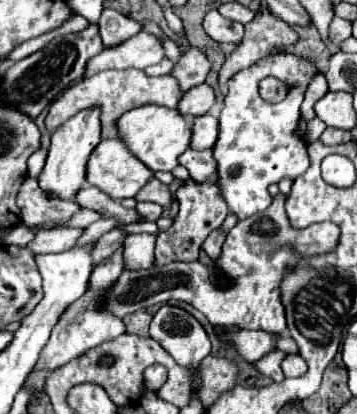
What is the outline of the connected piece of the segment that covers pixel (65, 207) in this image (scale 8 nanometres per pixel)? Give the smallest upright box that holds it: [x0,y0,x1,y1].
[18,178,78,226]

